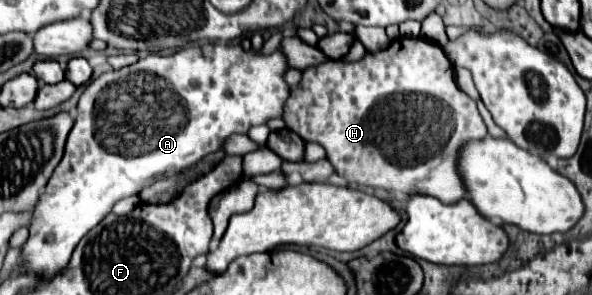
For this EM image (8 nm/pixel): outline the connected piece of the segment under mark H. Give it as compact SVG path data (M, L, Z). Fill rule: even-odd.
M397 37L389 43L387 51L365 55L357 63L329 59L327 63L319 63L319 67L307 67L301 73L301 81L289 87L289 91L291 95L281 115L287 129L303 141L323 145L327 161L347 181L371 189L431 195L443 203L457 203L465 197L467 191L455 167L459 147L463 141L483 139L487 127L477 111L477 103L457 87L451 61L437 43L425 37Z

